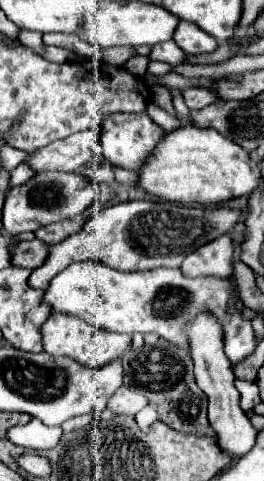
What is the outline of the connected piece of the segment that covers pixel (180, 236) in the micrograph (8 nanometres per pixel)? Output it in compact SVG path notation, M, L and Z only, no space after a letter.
M127 201L127 203L119 203L113 207L107 207L99 213L95 213L83 227L81 231L77 231L75 235L69 235L67 239L63 239L57 245L49 247L49 255L45 259L45 263L39 269L33 269L33 273L29 275L27 283L33 289L47 289L49 281L63 271L65 267L69 267L75 261L97 261L103 263L111 269L117 271L147 271L147 269L155 269L155 267L179 267L181 261L185 259L185 255L189 255L191 251L195 251L197 247L213 241L215 237L225 235L239 219L241 211L239 209L229 209L229 207L187 207L181 203L169 203L169 201Z

